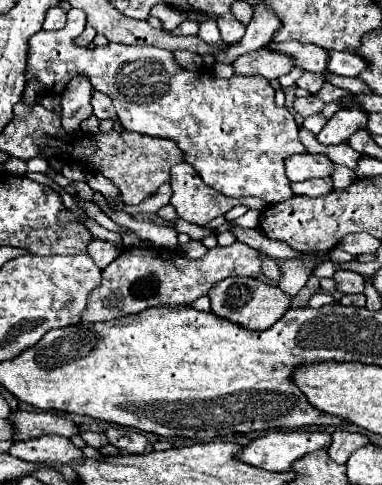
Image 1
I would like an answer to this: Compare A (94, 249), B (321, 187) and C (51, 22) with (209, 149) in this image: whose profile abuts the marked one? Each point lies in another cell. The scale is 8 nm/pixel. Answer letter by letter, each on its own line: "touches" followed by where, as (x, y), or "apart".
A: apart
B: touches (292, 189)
C: touches (60, 28)

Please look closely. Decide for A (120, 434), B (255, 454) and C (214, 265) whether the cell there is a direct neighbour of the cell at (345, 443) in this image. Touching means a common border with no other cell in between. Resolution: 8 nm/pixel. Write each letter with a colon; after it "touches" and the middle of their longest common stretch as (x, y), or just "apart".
A: apart
B: touches (330, 442)
C: apart

